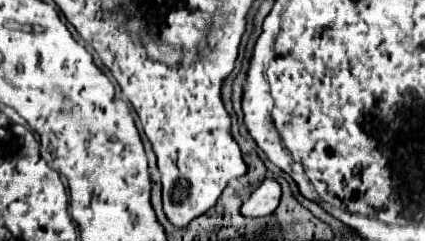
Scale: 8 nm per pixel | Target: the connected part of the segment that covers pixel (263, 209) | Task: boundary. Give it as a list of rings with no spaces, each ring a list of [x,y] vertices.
[[[268,178],[240,206],[240,214],[246,214],[246,218],[260,218],[260,216],[272,214],[276,210],[276,204],[280,202],[280,194],[282,194],[280,184]]]

